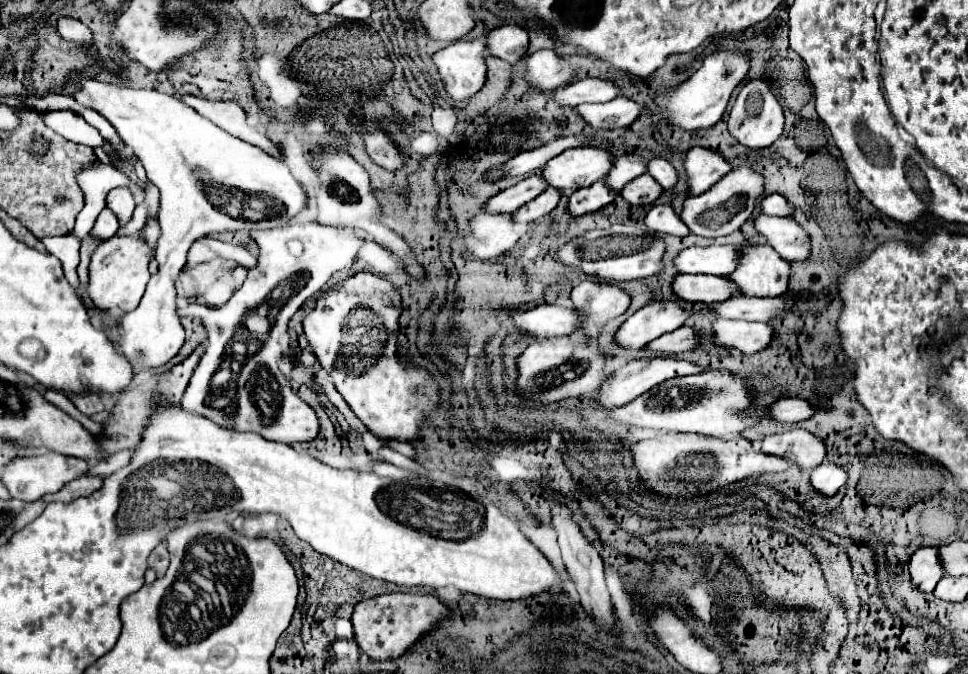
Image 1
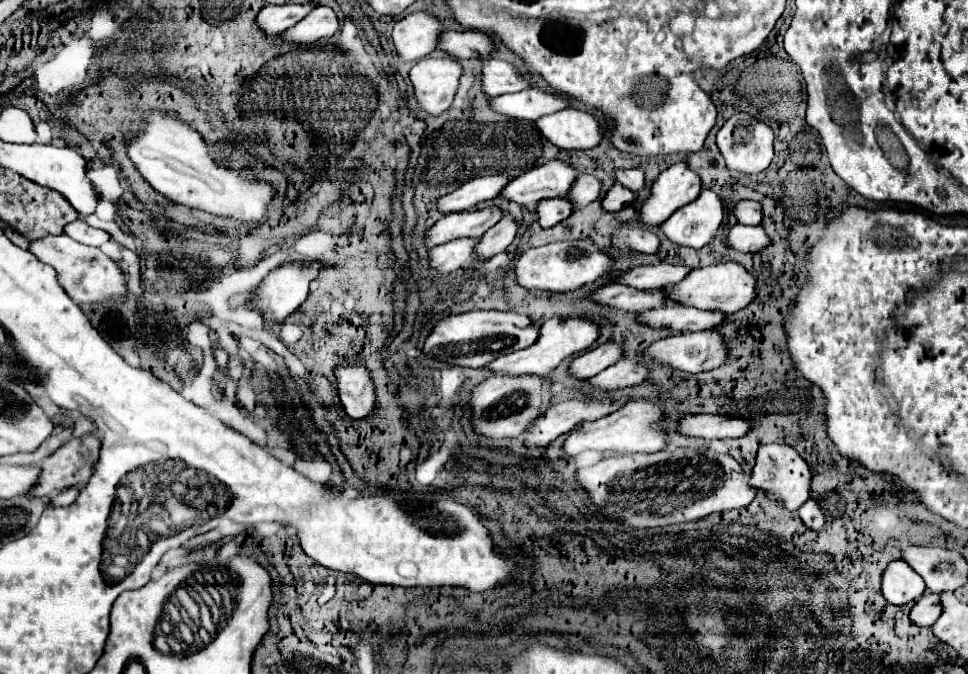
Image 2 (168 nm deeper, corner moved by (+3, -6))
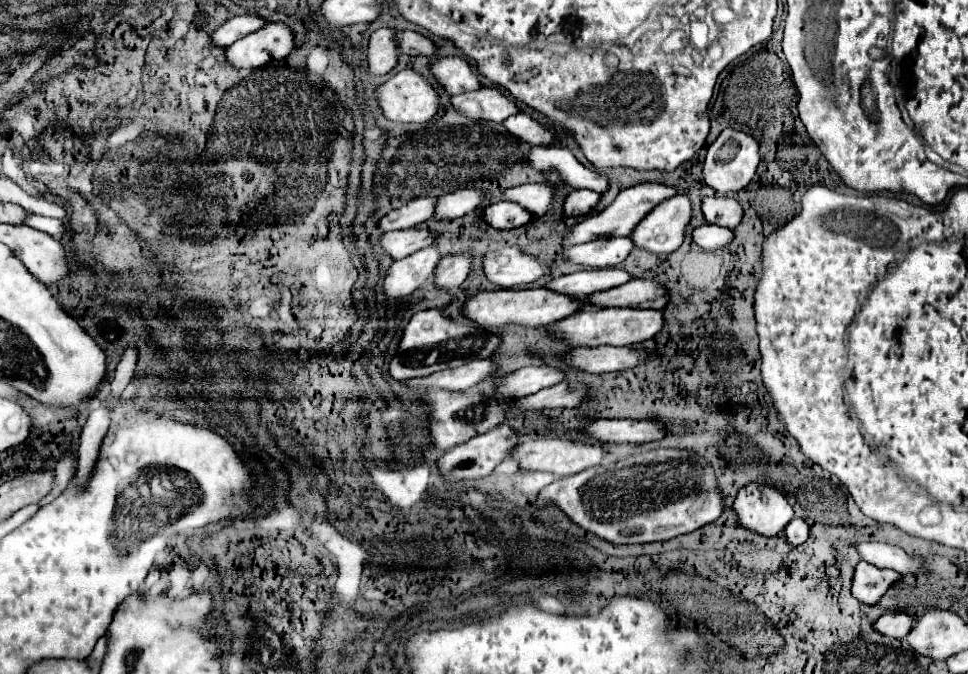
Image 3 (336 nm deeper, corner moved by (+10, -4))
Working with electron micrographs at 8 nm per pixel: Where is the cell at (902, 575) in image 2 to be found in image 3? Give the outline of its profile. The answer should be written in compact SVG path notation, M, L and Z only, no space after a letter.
M861 560L853 572L851 594L855 598L859 598L859 602L877 604L879 598L891 586L891 582L895 582L895 578L899 578L899 574L895 574L895 570L881 570L881 568L875 568Z

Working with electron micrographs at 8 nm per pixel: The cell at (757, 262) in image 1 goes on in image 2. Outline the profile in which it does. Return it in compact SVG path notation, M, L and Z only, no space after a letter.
M720 262L720 264L692 270L690 276L686 276L686 280L670 288L670 298L676 300L678 304L686 304L686 306L702 308L702 310L722 310L726 314L746 308L756 296L758 296L756 276L750 274L738 262Z

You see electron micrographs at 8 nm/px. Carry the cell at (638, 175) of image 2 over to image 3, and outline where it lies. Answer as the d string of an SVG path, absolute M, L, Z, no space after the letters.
M533 146L527 154L527 162L533 170L539 170L539 172L557 170L561 176L561 182L575 190L587 188L593 192L605 192L609 188L609 180L603 174L585 168L567 148Z

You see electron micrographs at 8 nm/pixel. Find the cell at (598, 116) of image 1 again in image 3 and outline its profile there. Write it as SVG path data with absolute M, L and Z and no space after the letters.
M515 114L515 116L509 116L505 122L503 122L505 130L521 140L521 142L529 142L529 144L551 144L553 138L557 136L555 132L543 128L537 120L533 120L531 116L527 114Z

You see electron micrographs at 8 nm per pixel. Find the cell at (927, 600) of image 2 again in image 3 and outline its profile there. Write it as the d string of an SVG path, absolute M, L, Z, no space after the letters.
M887 612L875 622L875 630L889 638L905 638L911 630L911 616L905 612Z

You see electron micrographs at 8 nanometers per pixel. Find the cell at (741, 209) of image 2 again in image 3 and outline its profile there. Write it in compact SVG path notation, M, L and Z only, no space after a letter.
M701 198L701 212L709 224L735 228L743 218L743 208L733 198Z

